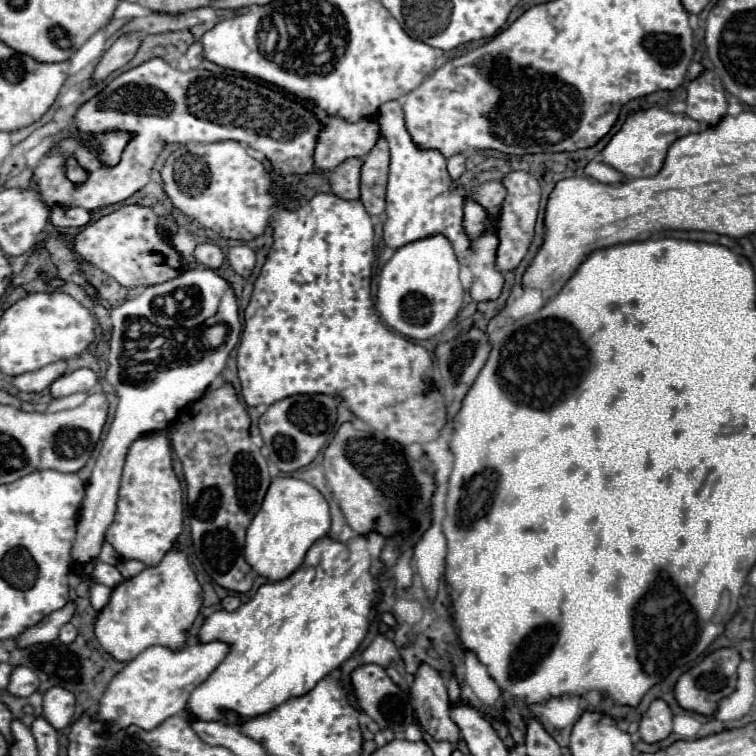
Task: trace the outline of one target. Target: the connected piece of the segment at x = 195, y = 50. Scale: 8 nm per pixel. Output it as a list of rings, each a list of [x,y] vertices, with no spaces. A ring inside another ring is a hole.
[[[195,42],[189,50],[187,50],[187,60],[189,60],[189,64],[191,64],[191,68],[197,68],[199,64],[201,64],[201,60],[203,60],[203,48],[201,48],[201,44],[199,42]]]

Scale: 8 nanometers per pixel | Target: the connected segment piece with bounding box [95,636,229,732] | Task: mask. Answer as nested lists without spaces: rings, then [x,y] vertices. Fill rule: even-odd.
[[[189,636],[181,650],[151,646],[137,658],[125,664],[125,668],[111,680],[101,702],[97,720],[109,720],[111,732],[127,728],[129,724],[151,730],[169,716],[181,714],[187,706],[189,694],[223,662],[229,652],[225,642],[201,642],[197,636]]]

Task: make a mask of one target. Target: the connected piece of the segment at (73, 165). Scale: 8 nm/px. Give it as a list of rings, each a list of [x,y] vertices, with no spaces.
[[[69,158],[67,160],[67,176],[69,176],[69,180],[71,182],[75,182],[75,184],[79,184],[79,182],[85,182],[85,178],[87,178],[87,172],[73,160],[73,158]]]

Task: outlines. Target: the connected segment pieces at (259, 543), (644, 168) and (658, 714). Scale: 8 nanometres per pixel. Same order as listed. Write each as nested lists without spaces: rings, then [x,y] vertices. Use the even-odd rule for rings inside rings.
[[[293,476],[273,478],[261,510],[255,514],[251,526],[247,528],[245,560],[257,574],[269,580],[283,580],[301,566],[311,544],[323,538],[329,532],[329,526],[329,504],[315,486]]]
[[[647,108],[647,110],[637,110],[627,114],[623,126],[619,128],[617,134],[611,136],[607,146],[601,150],[601,160],[621,172],[623,176],[629,178],[643,178],[643,176],[653,176],[661,170],[667,148],[683,134],[699,132],[701,124],[689,118],[687,114],[673,114],[661,108]]]
[[[653,700],[649,710],[643,714],[643,718],[639,722],[641,740],[653,744],[653,742],[667,738],[673,730],[671,718],[673,718],[673,714],[671,714],[669,704],[665,700]]]

